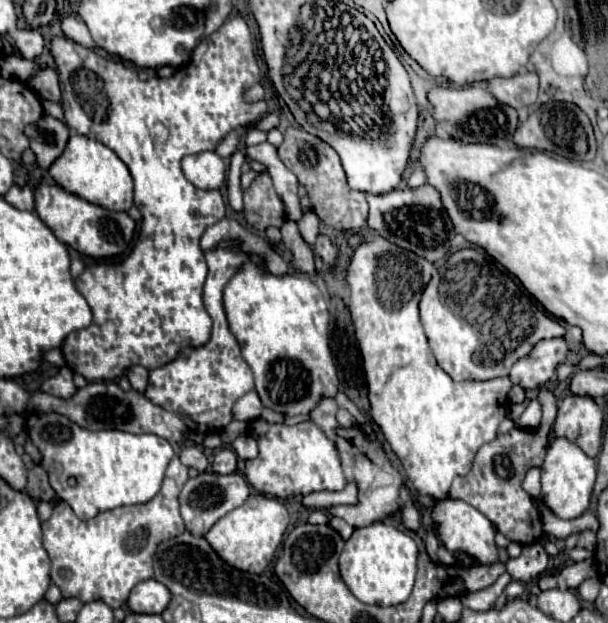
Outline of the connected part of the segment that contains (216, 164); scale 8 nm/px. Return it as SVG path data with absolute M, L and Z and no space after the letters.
M204 151L184 157L182 173L200 189L220 189L226 183L228 167L214 151Z

